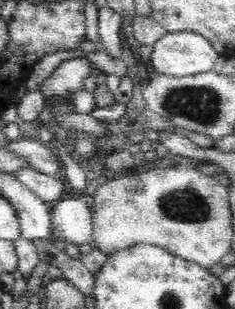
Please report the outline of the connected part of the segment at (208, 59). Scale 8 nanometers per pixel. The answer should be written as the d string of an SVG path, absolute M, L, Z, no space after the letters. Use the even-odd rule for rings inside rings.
M188 30L166 33L153 46L150 58L159 74L181 77L213 70L219 55L201 34Z

